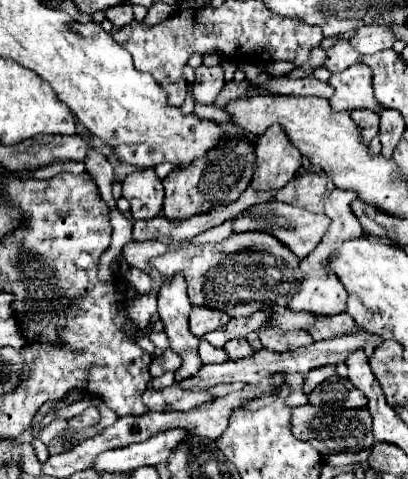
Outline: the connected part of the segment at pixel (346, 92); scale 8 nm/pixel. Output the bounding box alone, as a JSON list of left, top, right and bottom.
[330,64,384,112]

